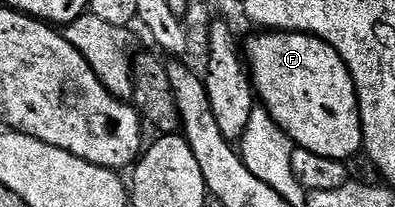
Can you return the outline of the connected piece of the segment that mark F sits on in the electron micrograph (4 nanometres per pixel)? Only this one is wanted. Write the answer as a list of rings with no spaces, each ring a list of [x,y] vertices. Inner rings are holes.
[[[260,32],[257,38],[252,38],[248,42],[248,50],[246,46],[246,62],[250,67],[250,81],[254,87],[255,93],[262,101],[268,105],[267,113],[273,122],[292,139],[293,143],[301,150],[309,150],[318,156],[326,156],[327,158],[339,158],[347,160],[355,158],[361,153],[364,145],[364,126],[360,122],[360,101],[356,95],[356,85],[352,79],[352,73],[348,71],[348,66],[342,60],[342,56],[338,56],[338,52],[330,44],[326,44],[320,38],[315,38],[312,34],[298,34],[295,32]]]

